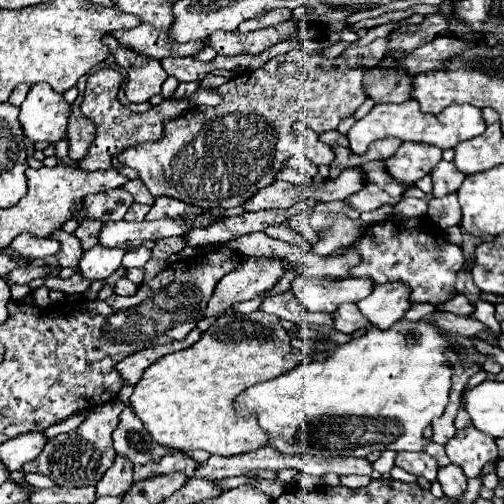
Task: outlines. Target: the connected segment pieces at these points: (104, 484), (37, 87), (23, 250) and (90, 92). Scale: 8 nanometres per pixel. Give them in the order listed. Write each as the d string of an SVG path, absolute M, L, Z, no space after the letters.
M118 456L112 468L108 468L108 472L96 484L96 496L124 496L132 482L132 464Z
M38 82L30 88L26 100L22 102L18 120L28 140L58 142L66 136L68 112L70 104L66 104L50 84Z
M20 234L10 242L10 248L24 258L36 260L36 258L46 258L58 252L58 242L50 238L36 238L28 234Z
M102 68L98 72L94 72L88 82L86 82L86 90L84 90L84 100L82 100L81 111L94 124L96 124L96 136L86 152L86 156L82 160L76 162L78 168L86 170L86 172L94 172L94 170L108 170L112 166L112 156L120 154L124 148L138 144L138 142L150 142L150 140L158 140L162 134L162 122L180 116L190 104L186 100L164 100L158 106L152 106L148 112L144 114L136 114L130 108L122 106L116 98L118 88L122 82L122 74L118 70L112 68Z

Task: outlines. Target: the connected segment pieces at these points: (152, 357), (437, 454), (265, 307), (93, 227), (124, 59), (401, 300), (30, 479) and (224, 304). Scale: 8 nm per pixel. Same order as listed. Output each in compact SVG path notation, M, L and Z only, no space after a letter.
M192 330L184 340L180 342L172 342L172 344L166 344L166 346L154 346L154 348L148 348L148 350L142 350L142 352L136 352L128 358L124 358L120 364L116 364L116 370L120 374L120 378L124 380L124 386L134 386L144 370L154 364L160 356L166 356L166 354L172 354L172 352L180 352L184 348L190 348L196 340L200 338L200 330Z
M431 442L424 449L428 455L432 456L438 463L439 466L446 466L450 464L450 460L445 452L445 447L435 442Z
M292 290L278 294L278 296L268 296L262 306L262 312L268 314L276 314L282 320L290 320L296 324L326 324L332 326L332 316L324 314L324 312L308 312L308 308L304 308L304 304L300 304L296 300L296 296L292 296Z
M84 220L84 224L80 224L78 228L76 228L76 232L74 232L74 236L80 240L80 244L82 244L82 252L86 252L88 248L92 248L92 246L96 246L98 242L96 242L96 234L100 232L100 228L102 228L102 222L96 222L96 220Z
M104 36L102 42L110 48L116 64L126 70L124 92L128 102L146 102L160 92L168 74L160 68L158 60L148 60L146 56L136 56L136 52L128 52L128 48L120 46L112 36Z
M396 282L380 284L374 286L370 296L358 302L358 308L370 324L376 324L376 328L386 330L392 324L396 324L410 308L408 294L410 292L406 284L396 284Z
M24 473L25 478L27 482L33 486L36 486L37 488L49 488L56 486L56 483L54 483L50 478L47 476L38 474L38 473Z
M246 256L234 272L226 274L218 282L206 306L206 316L222 316L228 310L232 310L234 304L252 300L264 294L266 290L272 290L272 286L280 280L282 274L284 264L278 258Z

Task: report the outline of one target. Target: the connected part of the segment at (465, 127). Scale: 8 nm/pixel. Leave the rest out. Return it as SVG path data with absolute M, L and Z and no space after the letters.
M406 100L404 104L376 104L362 120L358 120L350 132L348 132L348 140L350 140L350 148L354 154L362 156L366 152L366 148L380 138L398 138L402 142L420 142L420 144L432 144L438 146L440 150L448 150L454 148L458 142L480 136L484 132L486 124L480 116L480 110L476 110L470 104L452 104L448 106L442 114L432 116L432 114L424 114L418 110L416 100Z

